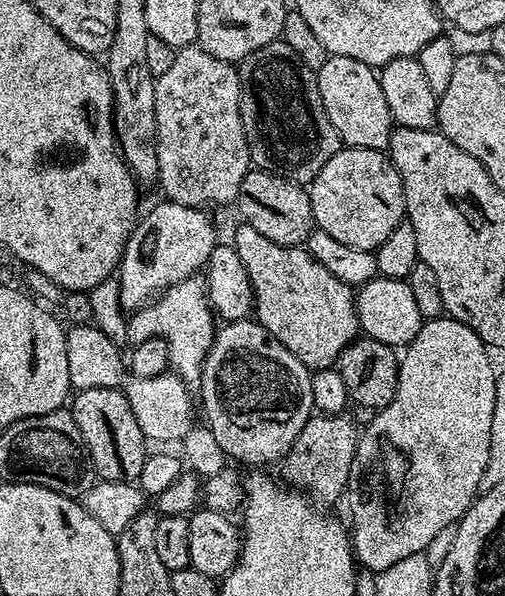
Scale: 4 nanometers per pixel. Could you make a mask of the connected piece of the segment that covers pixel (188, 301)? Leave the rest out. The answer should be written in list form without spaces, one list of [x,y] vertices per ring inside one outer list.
[[[201,277],[185,278],[180,284],[169,286],[160,296],[155,297],[154,301],[133,311],[129,318],[130,323],[126,326],[126,334],[131,338],[131,343],[137,344],[149,338],[162,338],[168,346],[169,369],[187,384],[201,383],[202,365],[212,348],[216,333],[216,315],[210,309],[210,302],[206,298],[206,283]]]

